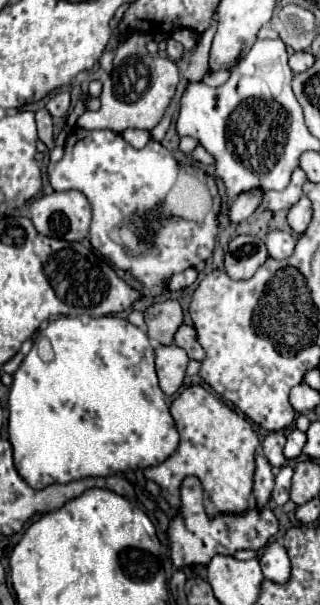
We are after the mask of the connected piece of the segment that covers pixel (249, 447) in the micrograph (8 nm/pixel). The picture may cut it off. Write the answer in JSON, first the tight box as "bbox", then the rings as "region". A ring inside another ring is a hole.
{"bbox":[145,386,259,518],"region":[[[201,386],[185,388],[171,404],[171,416],[181,434],[179,448],[165,462],[145,468],[147,480],[161,486],[161,496],[167,504],[179,510],[179,484],[185,476],[197,476],[204,492],[205,512],[209,518],[217,514],[241,514],[249,508],[249,496],[253,490],[255,450],[259,438],[251,424],[229,408],[219,396],[207,392]]]}

